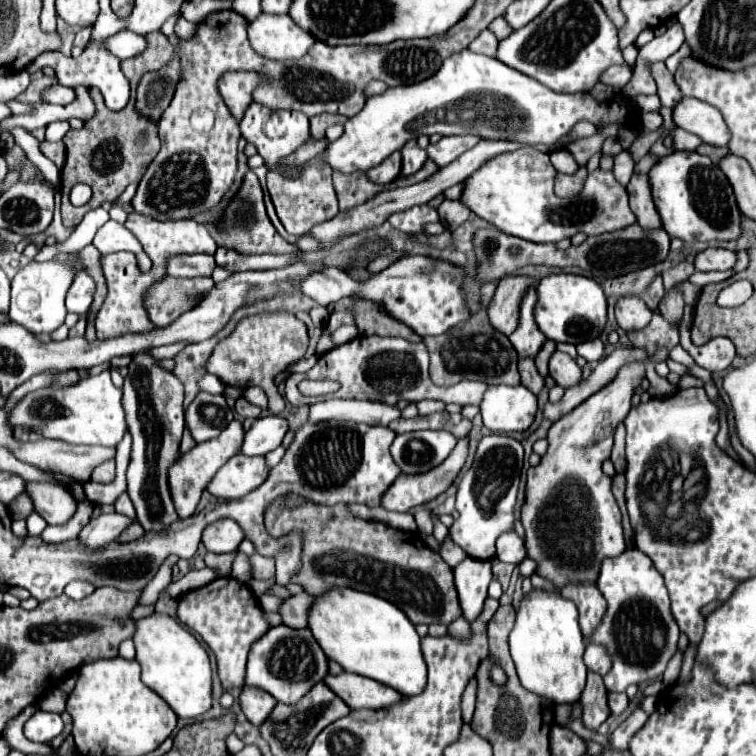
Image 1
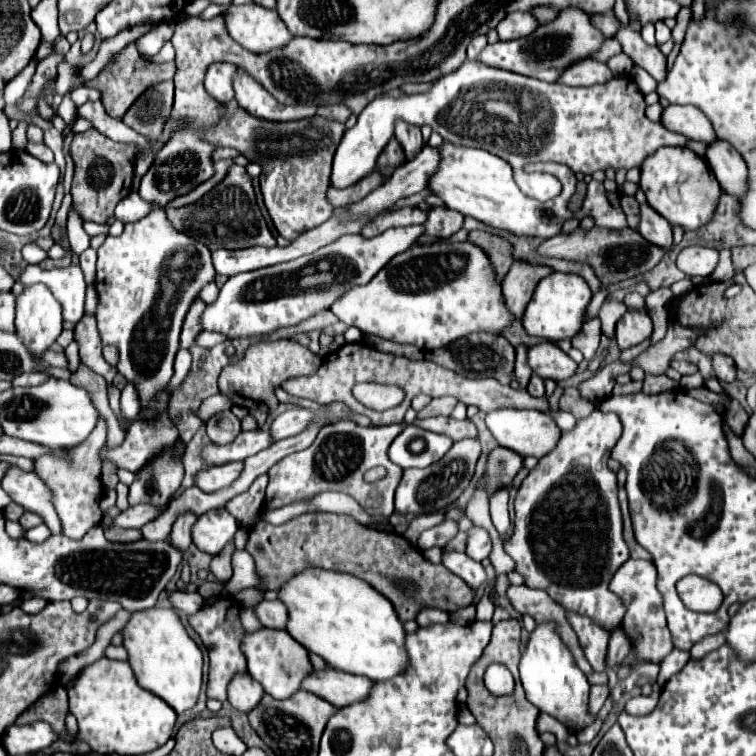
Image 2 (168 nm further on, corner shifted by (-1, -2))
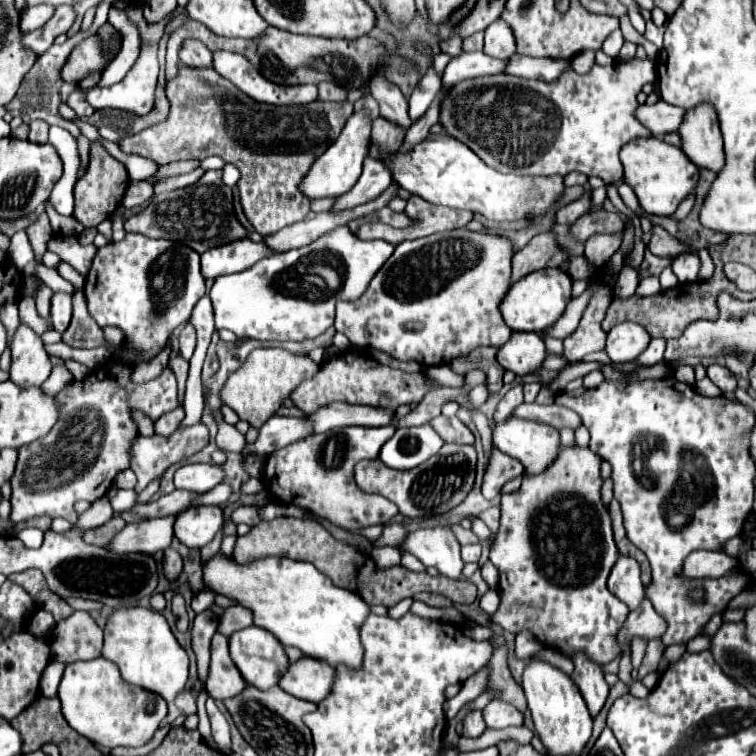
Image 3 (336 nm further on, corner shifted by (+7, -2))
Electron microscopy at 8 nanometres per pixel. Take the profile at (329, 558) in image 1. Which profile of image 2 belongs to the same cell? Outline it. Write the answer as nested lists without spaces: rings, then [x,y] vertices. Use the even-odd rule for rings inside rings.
[[[302,514],[280,526],[260,522],[250,530],[246,550],[256,562],[260,592],[276,590],[292,574],[308,566],[318,566],[346,572],[368,582],[392,602],[402,622],[414,620],[416,612],[424,606],[454,612],[476,602],[476,592],[462,578],[448,572],[442,564],[434,566],[428,562],[420,550],[400,534],[366,528],[344,514]]]

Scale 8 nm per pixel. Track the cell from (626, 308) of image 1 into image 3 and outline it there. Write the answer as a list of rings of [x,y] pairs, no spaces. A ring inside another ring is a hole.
[[[620,322],[608,332],[604,350],[612,362],[622,364],[642,354],[648,342],[650,342],[650,334],[644,330],[644,326],[636,322]]]

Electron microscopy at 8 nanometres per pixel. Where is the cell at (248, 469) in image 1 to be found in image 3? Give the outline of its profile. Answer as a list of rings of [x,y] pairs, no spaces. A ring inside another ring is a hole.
[[[186,464],[176,470],[174,484],[180,490],[190,490],[196,494],[212,490],[224,480],[224,468],[216,464]]]

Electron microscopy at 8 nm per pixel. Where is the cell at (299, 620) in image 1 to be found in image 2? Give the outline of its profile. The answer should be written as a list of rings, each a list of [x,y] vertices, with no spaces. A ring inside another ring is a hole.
[[[262,600],[254,608],[254,614],[260,620],[260,624],[266,626],[266,628],[286,628],[288,610],[286,610],[286,606],[280,600],[274,600],[274,602]]]

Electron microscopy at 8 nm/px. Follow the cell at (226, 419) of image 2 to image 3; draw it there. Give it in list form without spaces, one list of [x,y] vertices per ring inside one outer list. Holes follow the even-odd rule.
[[[218,422],[218,434],[216,434],[216,444],[224,452],[240,452],[244,448],[246,438],[230,424]]]

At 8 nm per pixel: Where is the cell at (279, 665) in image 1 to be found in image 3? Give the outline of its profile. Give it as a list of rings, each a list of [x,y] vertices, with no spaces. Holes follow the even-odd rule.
[[[258,626],[238,630],[236,634],[230,636],[230,656],[236,664],[236,668],[240,670],[240,674],[244,676],[244,680],[260,690],[278,686],[280,678],[286,674],[286,670],[290,666],[290,660],[284,652],[284,646],[280,644],[280,640],[276,636],[272,636],[272,632],[258,628]]]

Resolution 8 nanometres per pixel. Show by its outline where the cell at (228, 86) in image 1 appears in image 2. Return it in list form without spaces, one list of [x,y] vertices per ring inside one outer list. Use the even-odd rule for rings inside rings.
[[[216,62],[208,66],[206,78],[204,78],[204,86],[208,94],[212,94],[220,102],[232,100],[234,98],[234,90],[232,90],[234,72],[236,72],[236,66],[226,64],[226,62]]]

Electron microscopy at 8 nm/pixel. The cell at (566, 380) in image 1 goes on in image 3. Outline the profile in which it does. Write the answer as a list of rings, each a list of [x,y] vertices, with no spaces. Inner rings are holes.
[[[512,334],[498,350],[498,362],[516,376],[536,374],[548,356],[546,344],[538,334]]]

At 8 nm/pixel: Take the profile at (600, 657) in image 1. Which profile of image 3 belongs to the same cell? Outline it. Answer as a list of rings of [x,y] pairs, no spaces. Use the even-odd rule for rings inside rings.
[[[646,598],[640,606],[640,610],[634,610],[628,614],[628,618],[624,620],[624,624],[618,630],[618,644],[620,648],[624,644],[630,644],[634,638],[644,638],[644,640],[654,640],[660,638],[666,630],[666,622],[664,618],[654,610],[654,606],[650,604],[650,600]]]

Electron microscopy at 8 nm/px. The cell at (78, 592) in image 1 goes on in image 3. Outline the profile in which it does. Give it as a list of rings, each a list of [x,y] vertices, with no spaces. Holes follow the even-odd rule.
[[[74,612],[56,624],[52,656],[64,664],[102,656],[102,630],[88,612]]]

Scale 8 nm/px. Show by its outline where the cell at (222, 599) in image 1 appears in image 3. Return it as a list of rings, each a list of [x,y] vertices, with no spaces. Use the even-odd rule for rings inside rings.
[[[214,698],[206,700],[206,710],[208,710],[208,718],[212,722],[212,736],[214,736],[214,740],[222,748],[230,748],[230,726],[228,726],[226,718],[222,716],[222,712],[216,708]]]

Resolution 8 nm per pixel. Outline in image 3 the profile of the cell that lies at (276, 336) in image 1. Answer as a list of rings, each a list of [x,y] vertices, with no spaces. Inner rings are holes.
[[[256,348],[244,360],[242,368],[228,376],[224,388],[220,390],[222,404],[230,406],[240,420],[246,420],[250,426],[260,428],[270,416],[276,414],[280,402],[290,396],[290,392],[306,378],[312,378],[320,366],[308,356],[292,354],[282,348]]]

